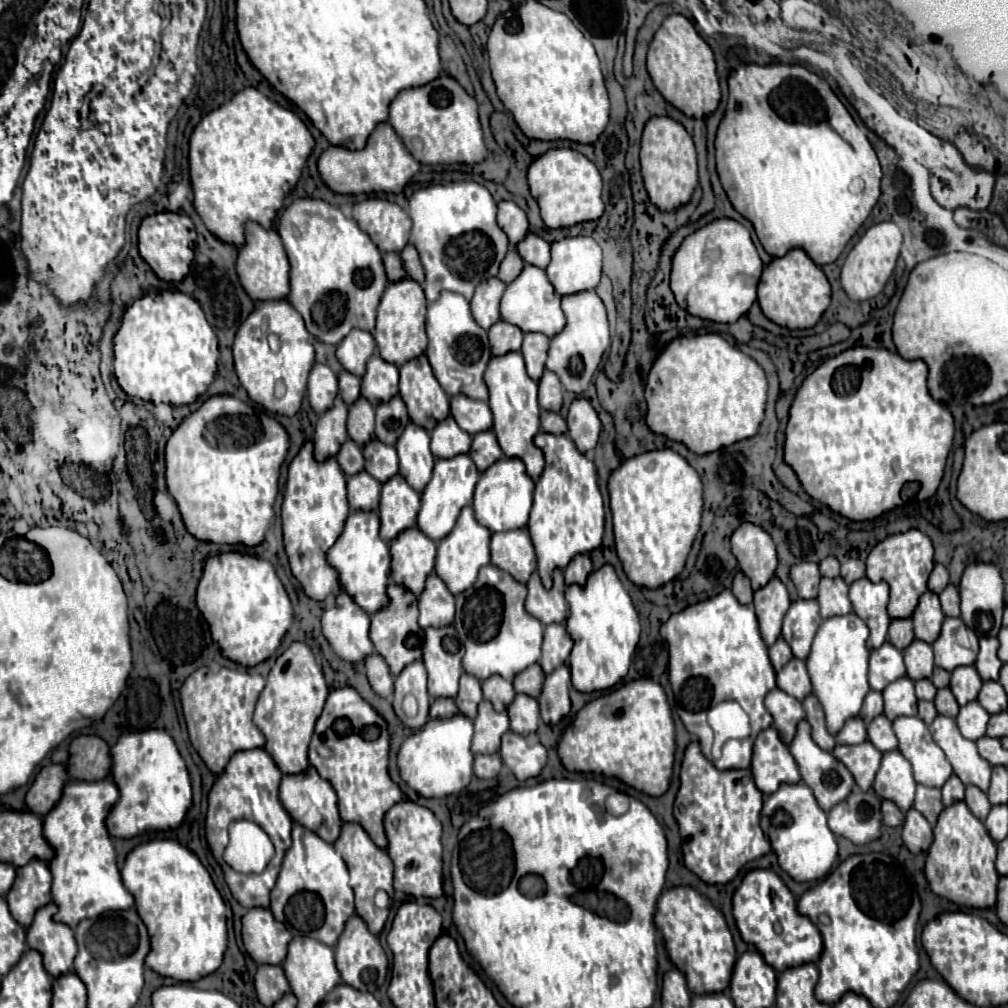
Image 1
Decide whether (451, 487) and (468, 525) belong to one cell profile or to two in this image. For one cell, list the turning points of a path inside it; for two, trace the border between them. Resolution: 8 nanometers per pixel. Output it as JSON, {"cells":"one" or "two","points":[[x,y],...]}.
{"cells":"two","points":[[437,543],[440,543],[454,529],[458,516],[462,513],[462,508],[472,505]]}

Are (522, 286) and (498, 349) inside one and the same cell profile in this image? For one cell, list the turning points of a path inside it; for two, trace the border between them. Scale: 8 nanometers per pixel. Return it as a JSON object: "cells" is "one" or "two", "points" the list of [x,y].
{"cells":"two","points":[[501,319],[514,324],[514,326],[518,326],[525,333]]}

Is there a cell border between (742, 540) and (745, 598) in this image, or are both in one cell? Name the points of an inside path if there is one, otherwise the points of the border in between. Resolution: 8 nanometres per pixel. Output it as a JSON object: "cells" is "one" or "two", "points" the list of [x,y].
{"cells":"two","points":[[738,570],[742,571],[750,579],[753,591]]}

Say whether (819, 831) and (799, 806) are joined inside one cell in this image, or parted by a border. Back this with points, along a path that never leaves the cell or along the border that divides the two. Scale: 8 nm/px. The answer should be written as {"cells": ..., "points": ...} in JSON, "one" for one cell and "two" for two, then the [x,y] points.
{"cells":"one","points":[[815,831]]}

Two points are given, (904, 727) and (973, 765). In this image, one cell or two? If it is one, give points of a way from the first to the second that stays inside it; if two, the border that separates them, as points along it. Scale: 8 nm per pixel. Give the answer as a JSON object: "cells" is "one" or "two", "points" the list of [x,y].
{"cells":"two","points":[[929,725],[936,744],[942,748],[946,758],[950,761],[953,773]]}

